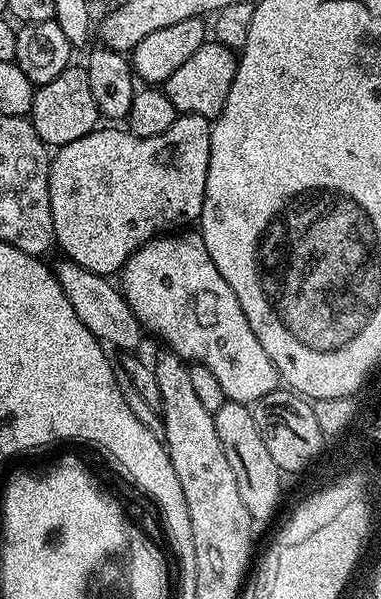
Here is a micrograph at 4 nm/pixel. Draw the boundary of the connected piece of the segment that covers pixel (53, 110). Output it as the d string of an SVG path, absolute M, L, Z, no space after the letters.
M69 65L54 81L39 84L32 97L32 113L30 122L45 145L52 149L65 147L70 141L78 141L78 137L86 137L97 130L102 116L98 105L94 105L94 97L90 94L90 77L83 66Z

